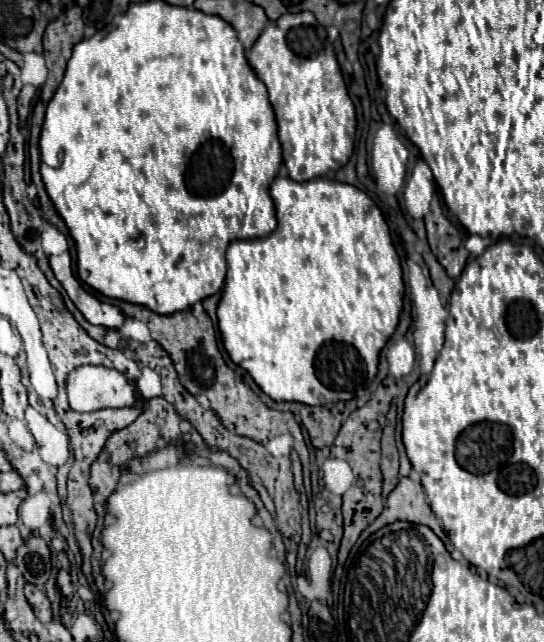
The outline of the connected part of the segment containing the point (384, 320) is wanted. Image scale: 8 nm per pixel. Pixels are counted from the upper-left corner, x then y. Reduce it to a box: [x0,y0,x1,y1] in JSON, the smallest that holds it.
[218,177,404,405]

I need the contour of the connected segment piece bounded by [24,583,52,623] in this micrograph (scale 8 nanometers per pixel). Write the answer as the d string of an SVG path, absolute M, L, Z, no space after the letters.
M32 583L24 585L24 593L26 593L26 599L32 605L36 617L42 623L48 623L52 619L52 607L50 607L50 601L48 601L46 593L42 589L38 589L36 585L32 585Z

